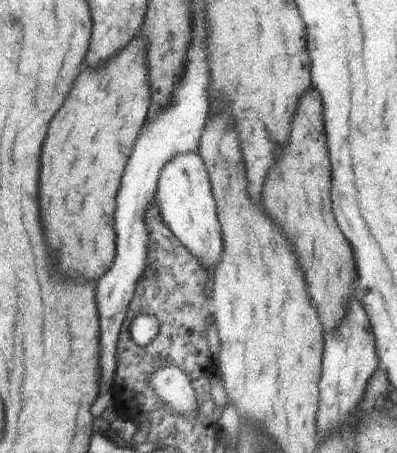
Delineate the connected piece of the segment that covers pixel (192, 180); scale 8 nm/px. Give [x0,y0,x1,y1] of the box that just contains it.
[155,152,223,271]

